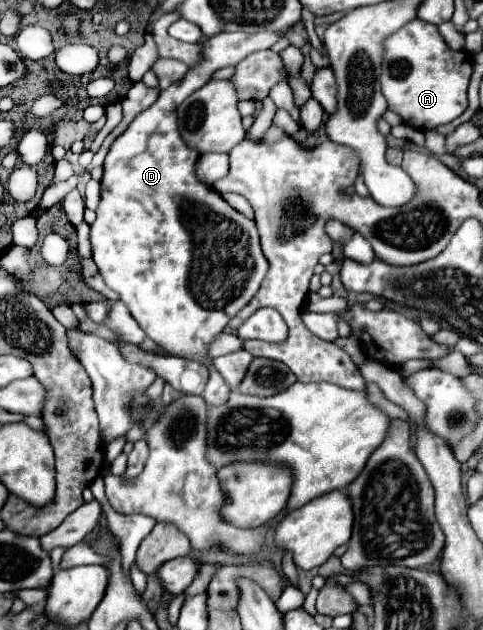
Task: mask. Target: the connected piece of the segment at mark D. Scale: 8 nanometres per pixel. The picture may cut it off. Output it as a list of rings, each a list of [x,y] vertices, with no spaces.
[[[221,32],[209,38],[203,44],[203,54],[197,66],[189,68],[183,80],[161,90],[157,102],[135,116],[131,126],[113,142],[103,164],[101,202],[97,208],[97,218],[91,224],[93,262],[97,264],[105,284],[119,294],[119,300],[127,304],[133,318],[157,346],[173,356],[195,360],[209,370],[209,380],[203,390],[207,406],[221,406],[231,394],[231,388],[223,382],[223,376],[213,366],[209,344],[257,294],[269,264],[261,252],[255,222],[231,208],[217,190],[197,178],[195,162],[199,152],[191,150],[187,142],[183,142],[175,110],[187,96],[205,86],[215,70],[235,66],[249,54],[271,48],[281,36],[283,34],[273,32]]]

